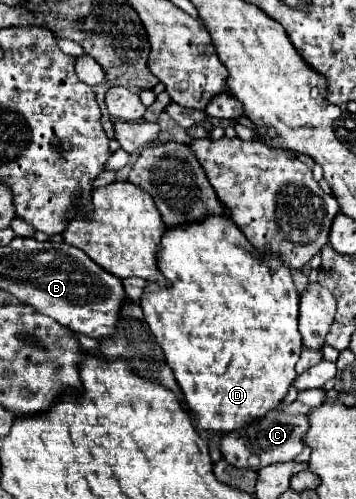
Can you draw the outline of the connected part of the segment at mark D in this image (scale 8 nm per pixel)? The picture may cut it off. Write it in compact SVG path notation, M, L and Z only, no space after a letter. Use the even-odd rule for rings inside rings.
M222 213L202 219L202 223L190 223L190 227L166 229L158 247L156 265L170 281L170 287L148 283L140 307L184 391L188 407L196 417L196 427L228 433L252 421L254 413L266 415L278 407L296 379L294 365L302 351L298 331L300 295L288 267L282 267L278 255L256 251L230 215Z

